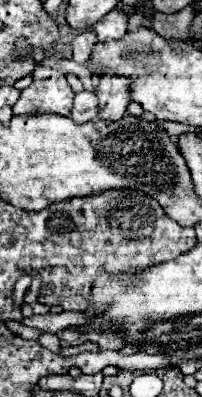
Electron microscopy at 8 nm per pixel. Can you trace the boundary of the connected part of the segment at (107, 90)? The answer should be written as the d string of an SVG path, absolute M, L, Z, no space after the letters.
M104 74L98 80L98 94L100 94L100 118L104 120L118 120L126 114L130 104L130 78Z

